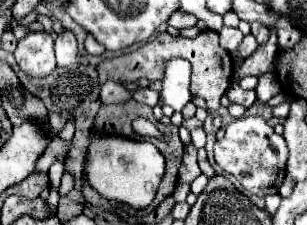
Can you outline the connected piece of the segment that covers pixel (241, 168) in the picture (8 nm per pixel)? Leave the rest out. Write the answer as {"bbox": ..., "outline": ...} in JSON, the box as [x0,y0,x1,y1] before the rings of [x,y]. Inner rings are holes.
{"bbox":[214,116,288,198],"outline":[[[242,116],[226,126],[226,134],[222,140],[216,140],[214,160],[224,172],[232,174],[250,194],[264,198],[268,194],[278,194],[278,188],[284,182],[288,148],[284,138],[276,134],[264,118]]]}

